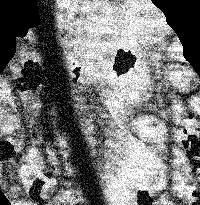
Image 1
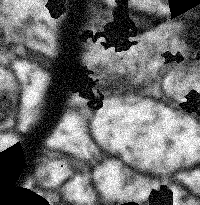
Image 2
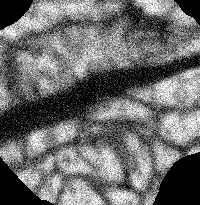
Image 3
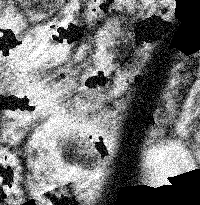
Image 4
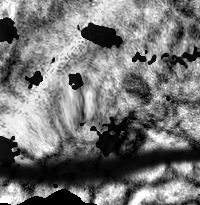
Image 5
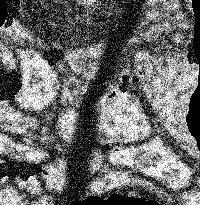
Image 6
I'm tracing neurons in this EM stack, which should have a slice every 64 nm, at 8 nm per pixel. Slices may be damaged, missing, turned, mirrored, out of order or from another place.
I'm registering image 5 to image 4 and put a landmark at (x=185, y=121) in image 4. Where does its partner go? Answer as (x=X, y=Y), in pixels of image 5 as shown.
(x=195, y=10)

